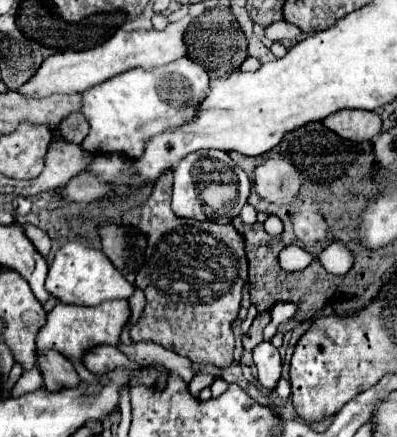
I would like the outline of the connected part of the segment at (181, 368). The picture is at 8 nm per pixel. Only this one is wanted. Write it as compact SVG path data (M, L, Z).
M139 341L139 343L129 343L129 345L119 343L117 347L121 353L125 353L131 361L135 361L141 367L159 367L161 365L167 371L183 377L187 383L195 375L195 369L191 367L189 359L185 359L169 349L163 349L161 345L153 345L151 341Z

